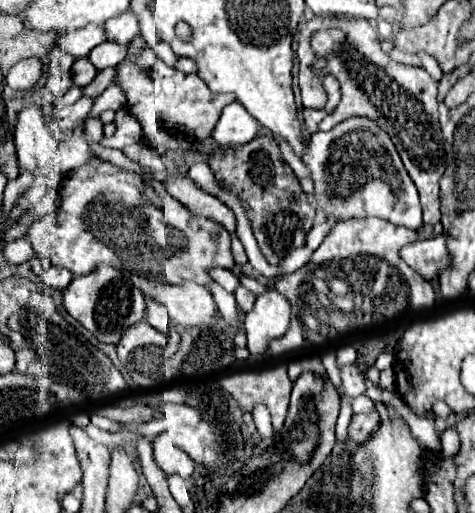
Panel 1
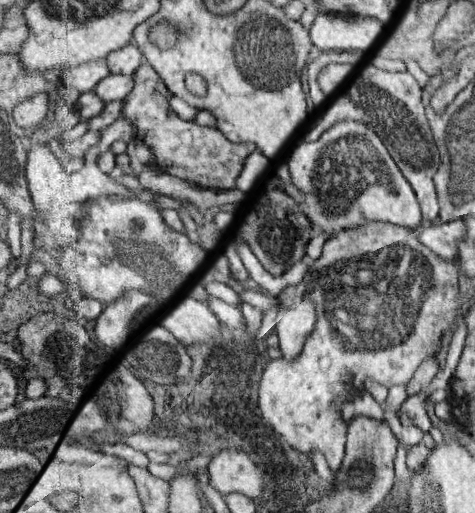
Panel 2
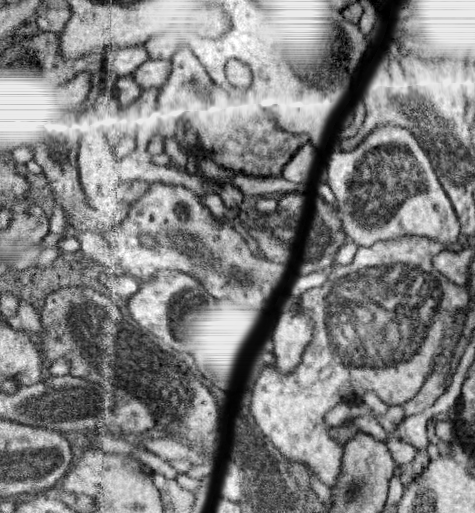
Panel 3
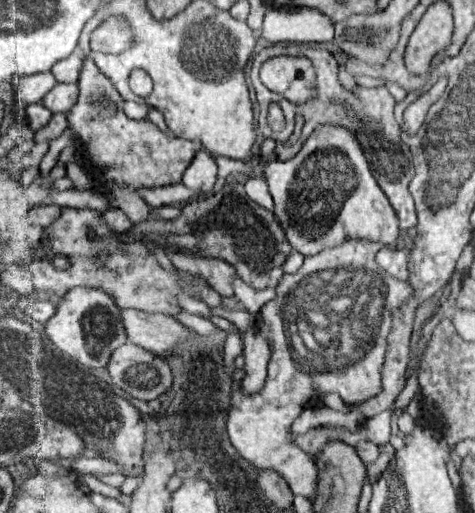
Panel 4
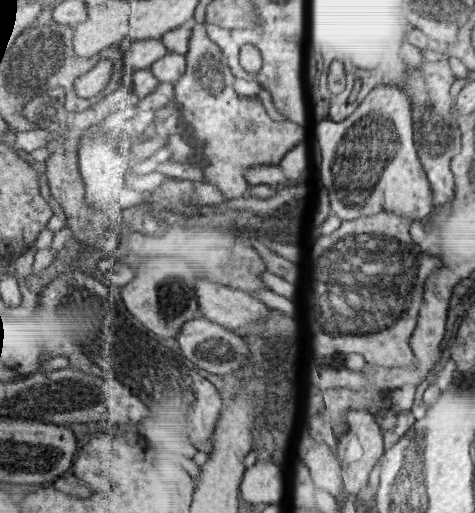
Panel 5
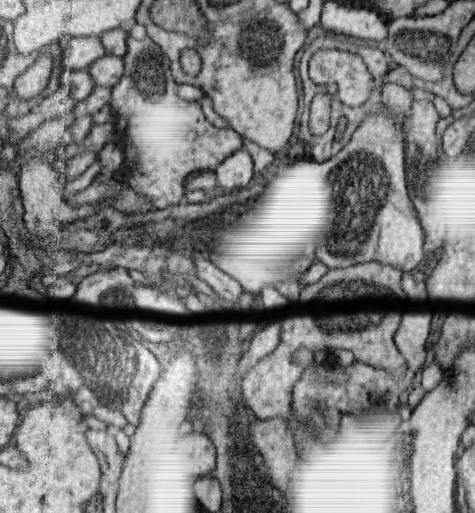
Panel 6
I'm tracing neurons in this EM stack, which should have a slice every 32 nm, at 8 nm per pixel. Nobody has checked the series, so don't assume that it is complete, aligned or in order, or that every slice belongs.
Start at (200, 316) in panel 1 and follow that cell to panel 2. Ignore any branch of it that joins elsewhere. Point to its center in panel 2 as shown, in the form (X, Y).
(189, 321)

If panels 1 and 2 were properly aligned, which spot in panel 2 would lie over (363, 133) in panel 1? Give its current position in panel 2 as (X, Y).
(352, 140)

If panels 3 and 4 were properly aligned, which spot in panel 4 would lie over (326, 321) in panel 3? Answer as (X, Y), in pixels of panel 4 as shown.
(285, 332)

